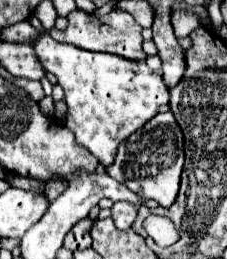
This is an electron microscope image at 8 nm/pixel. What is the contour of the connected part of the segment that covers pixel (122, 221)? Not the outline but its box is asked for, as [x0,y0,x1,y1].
[111,201,137,229]

